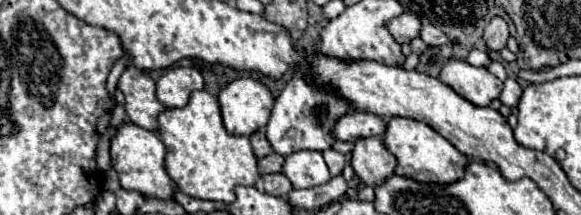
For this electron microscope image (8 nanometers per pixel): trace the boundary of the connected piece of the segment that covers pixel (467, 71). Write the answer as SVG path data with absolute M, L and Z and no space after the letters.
M455 58L447 60L439 80L477 106L489 106L489 102L499 98L503 90L503 82L487 68L475 68Z

